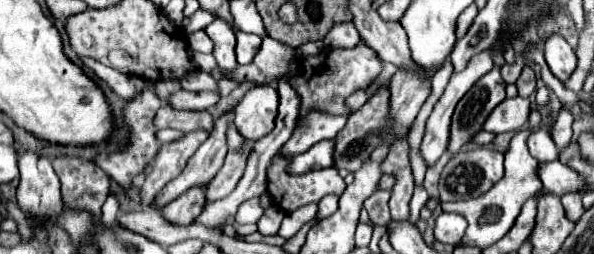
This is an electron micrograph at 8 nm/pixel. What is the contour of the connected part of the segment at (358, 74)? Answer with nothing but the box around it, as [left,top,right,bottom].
[290,42,380,116]

